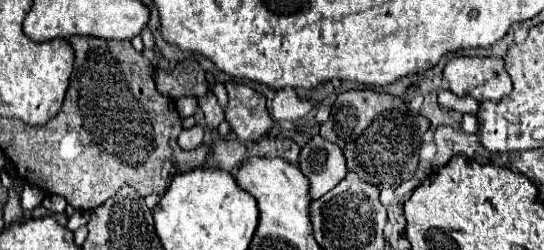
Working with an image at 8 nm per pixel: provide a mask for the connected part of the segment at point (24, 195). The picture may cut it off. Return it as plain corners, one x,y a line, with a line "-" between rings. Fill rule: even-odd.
25,184
23,190
21,190
21,204
25,206
25,210
33,210
35,206
39,206
43,202
43,192
33,186
33,184

